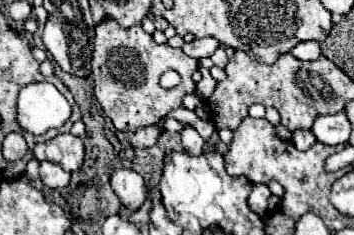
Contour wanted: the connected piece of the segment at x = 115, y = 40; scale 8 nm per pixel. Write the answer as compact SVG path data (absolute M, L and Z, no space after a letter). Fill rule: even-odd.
M106 17L96 27L92 51L94 95L104 113L112 119L114 127L120 131L134 131L140 127L156 125L170 111L180 109L182 97L186 93L196 93L196 83L192 81L192 73L196 71L196 67L198 61L188 57L182 49L154 43L152 35L146 33L142 25L124 29L116 25L116 21ZM166 71L176 71L178 75L182 75L182 83L172 89L160 87L160 77Z

